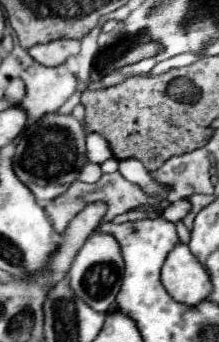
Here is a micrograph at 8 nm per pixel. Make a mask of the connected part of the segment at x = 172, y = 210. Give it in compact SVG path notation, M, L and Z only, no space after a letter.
M178 200L178 202L174 202L174 204L170 204L168 208L162 210L162 218L168 220L168 222L178 222L188 214L188 210L190 210L190 202Z

